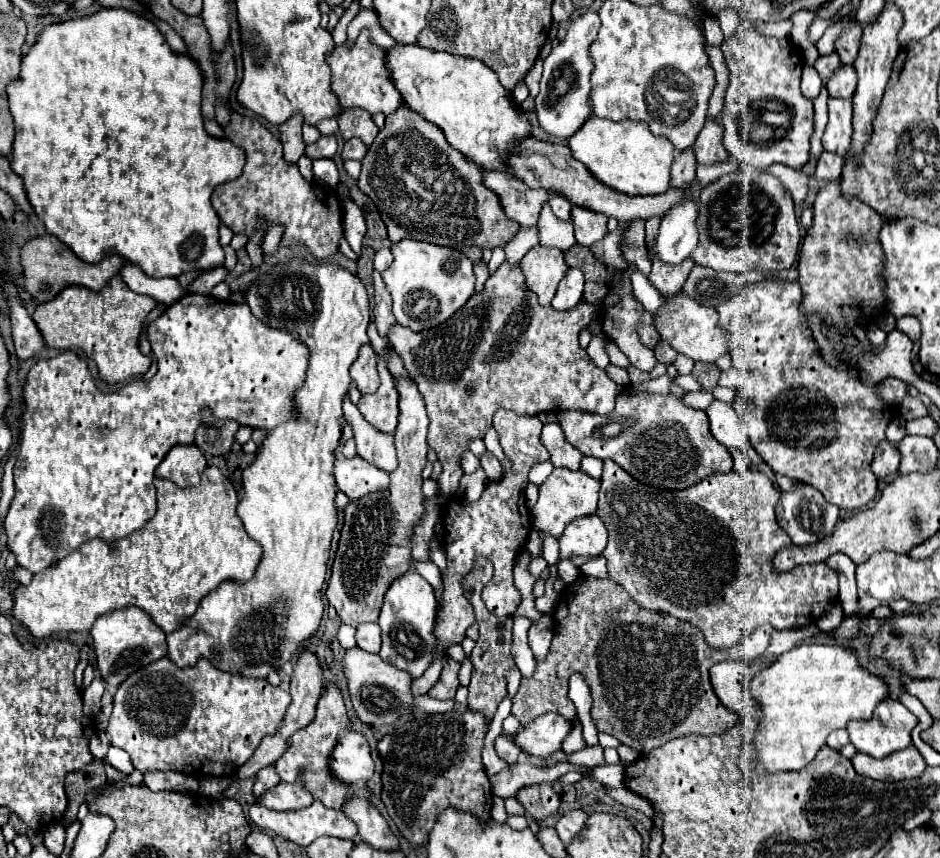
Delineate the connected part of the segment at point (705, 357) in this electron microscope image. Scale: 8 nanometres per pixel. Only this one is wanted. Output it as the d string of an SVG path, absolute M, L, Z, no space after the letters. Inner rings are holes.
M685 293L667 297L667 305L655 317L655 327L661 333L661 339L673 345L679 353L689 355L693 361L715 363L721 355L727 355L731 349L731 337L725 327L719 325L719 315L713 307L701 307Z

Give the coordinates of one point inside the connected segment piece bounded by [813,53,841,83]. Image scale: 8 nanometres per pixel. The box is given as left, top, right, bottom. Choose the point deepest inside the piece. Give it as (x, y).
(826, 64)

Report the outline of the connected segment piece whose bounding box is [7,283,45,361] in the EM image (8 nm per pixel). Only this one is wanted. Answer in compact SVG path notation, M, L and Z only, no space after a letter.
M7 283L7 293L9 293L9 303L11 303L11 325L13 325L15 351L17 351L17 357L25 361L41 353L41 349L45 347L45 339L41 331L37 329L35 321L29 317L27 309L15 297L15 287L11 283Z

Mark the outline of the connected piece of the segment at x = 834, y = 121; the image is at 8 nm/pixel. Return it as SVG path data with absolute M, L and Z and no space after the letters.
M829 99L829 123L823 135L823 147L827 151L845 155L851 141L851 113L853 105L849 99Z

